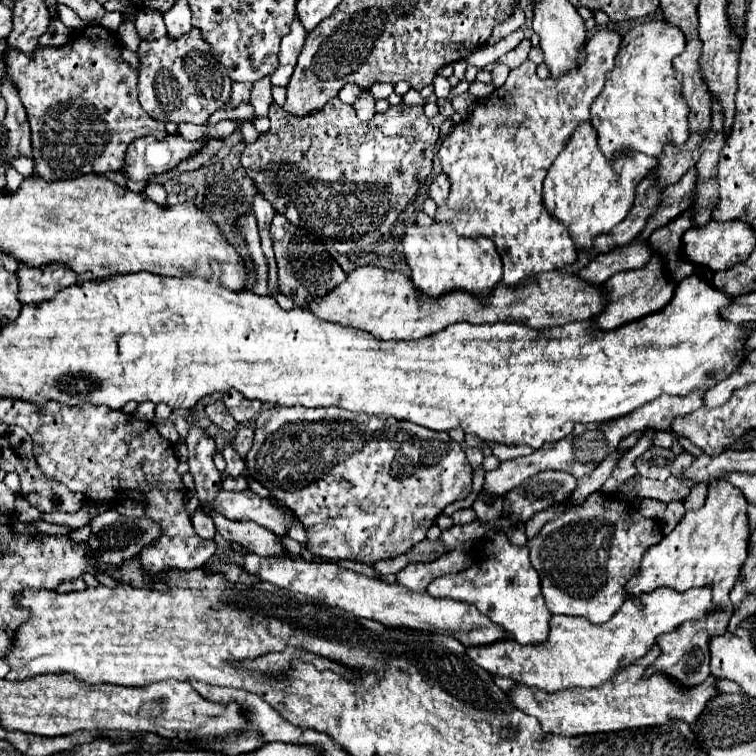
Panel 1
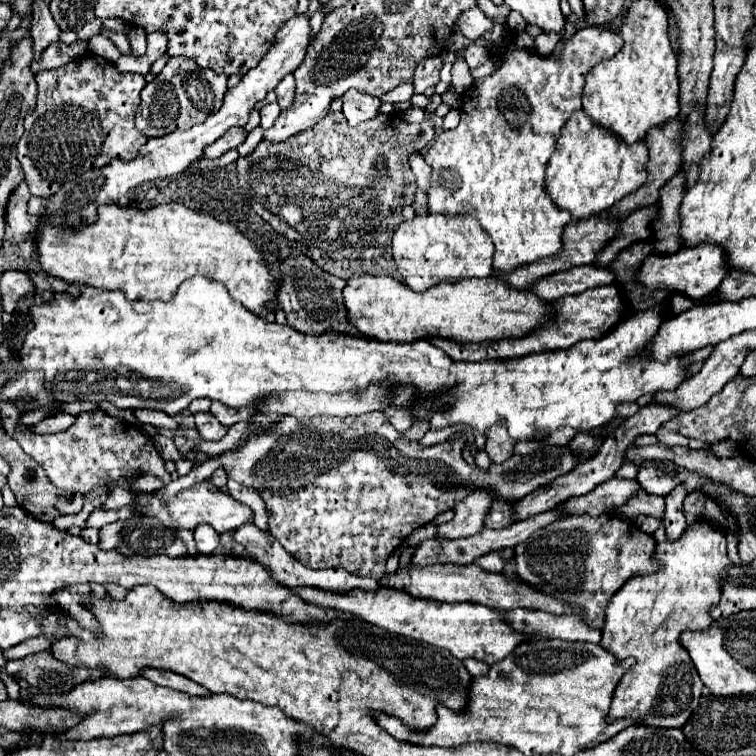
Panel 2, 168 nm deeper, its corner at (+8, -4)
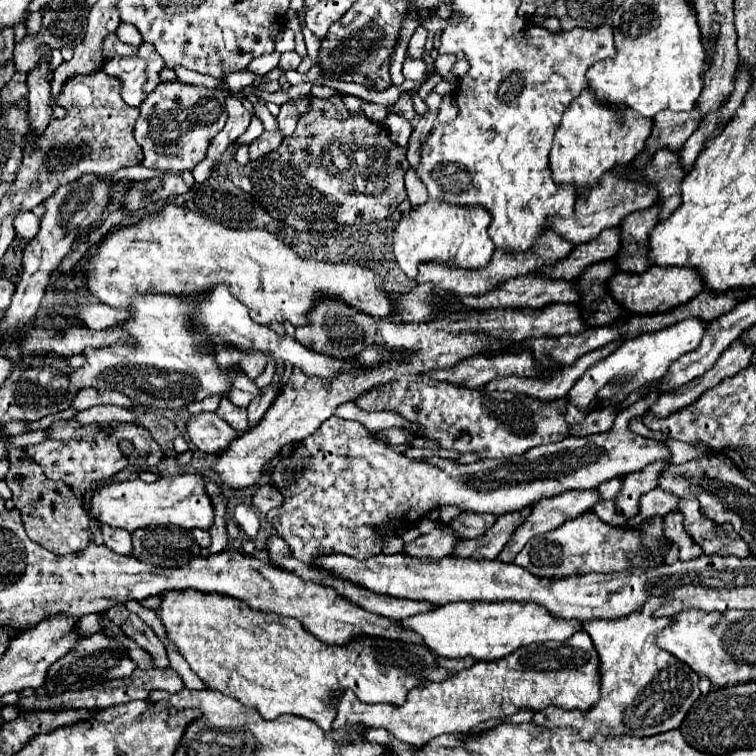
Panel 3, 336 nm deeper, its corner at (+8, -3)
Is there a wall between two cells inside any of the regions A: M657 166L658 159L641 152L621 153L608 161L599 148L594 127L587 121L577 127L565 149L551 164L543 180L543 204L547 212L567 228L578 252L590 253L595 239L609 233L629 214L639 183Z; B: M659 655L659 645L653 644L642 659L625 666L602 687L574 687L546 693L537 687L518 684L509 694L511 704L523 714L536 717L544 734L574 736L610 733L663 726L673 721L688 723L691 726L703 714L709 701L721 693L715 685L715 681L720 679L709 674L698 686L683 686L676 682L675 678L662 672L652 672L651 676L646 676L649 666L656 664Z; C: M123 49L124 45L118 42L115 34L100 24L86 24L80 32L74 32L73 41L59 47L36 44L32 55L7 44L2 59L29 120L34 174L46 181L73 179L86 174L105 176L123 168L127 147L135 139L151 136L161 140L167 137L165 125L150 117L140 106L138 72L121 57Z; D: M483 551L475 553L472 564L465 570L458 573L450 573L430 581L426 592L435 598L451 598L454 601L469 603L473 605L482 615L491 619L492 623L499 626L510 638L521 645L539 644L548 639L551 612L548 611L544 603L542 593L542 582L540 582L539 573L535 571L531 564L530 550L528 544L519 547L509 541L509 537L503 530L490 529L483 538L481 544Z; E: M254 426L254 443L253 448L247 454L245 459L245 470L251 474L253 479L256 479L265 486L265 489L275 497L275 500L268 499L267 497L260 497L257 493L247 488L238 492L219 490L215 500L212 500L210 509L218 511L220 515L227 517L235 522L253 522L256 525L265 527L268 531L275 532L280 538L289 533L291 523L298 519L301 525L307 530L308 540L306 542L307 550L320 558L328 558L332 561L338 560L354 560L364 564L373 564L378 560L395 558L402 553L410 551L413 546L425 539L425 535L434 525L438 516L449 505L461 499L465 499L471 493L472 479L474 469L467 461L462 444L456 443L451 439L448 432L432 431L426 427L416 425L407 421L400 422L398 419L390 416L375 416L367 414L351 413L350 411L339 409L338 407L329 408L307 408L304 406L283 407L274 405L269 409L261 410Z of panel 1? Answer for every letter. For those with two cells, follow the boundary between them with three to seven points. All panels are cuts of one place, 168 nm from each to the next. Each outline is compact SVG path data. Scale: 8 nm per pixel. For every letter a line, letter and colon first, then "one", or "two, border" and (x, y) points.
A: one
B: one
C: one
D: one
E: two, border (277, 500), (287, 508), (296, 518)

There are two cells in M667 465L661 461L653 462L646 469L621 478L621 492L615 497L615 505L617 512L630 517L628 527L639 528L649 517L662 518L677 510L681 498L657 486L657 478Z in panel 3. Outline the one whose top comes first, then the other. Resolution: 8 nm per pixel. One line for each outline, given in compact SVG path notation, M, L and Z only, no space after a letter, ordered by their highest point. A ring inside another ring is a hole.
M657 461L638 473L629 473L622 477L621 492L615 497L616 511L625 516L635 516L640 509L641 496L657 487L657 478L668 464Z
M658 486L649 490L648 493L645 493L640 500L640 509L635 516L629 518L628 527L639 528L646 519L652 516L663 517L673 510L677 510L679 504L679 498L677 495L667 492L667 490L661 490Z

